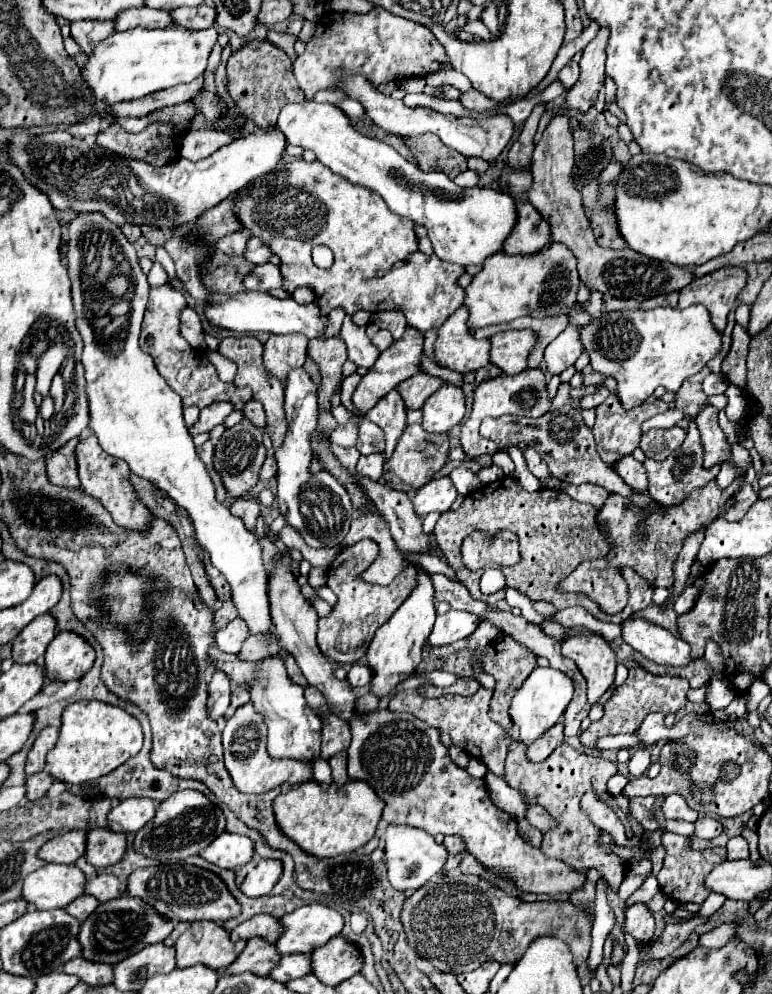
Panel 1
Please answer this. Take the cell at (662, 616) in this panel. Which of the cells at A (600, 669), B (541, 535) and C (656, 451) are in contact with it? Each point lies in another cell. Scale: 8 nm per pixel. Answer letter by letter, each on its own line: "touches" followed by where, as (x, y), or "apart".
A: apart
B: touches (640, 610)
C: apart

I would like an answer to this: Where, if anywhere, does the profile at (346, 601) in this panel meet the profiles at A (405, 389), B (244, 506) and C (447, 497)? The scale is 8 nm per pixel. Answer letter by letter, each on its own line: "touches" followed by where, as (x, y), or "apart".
A: apart
B: apart
C: apart

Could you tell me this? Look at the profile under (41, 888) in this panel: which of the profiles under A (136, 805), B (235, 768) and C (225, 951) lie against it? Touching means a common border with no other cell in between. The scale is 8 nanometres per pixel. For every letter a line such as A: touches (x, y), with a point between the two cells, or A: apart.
A: apart
B: apart
C: apart

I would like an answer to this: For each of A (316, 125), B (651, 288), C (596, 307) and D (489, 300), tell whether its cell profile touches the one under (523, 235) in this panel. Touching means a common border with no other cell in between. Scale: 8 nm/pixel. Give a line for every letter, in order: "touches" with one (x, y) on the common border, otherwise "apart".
A: touches (512, 229)
B: touches (543, 219)
C: apart
D: touches (527, 253)

